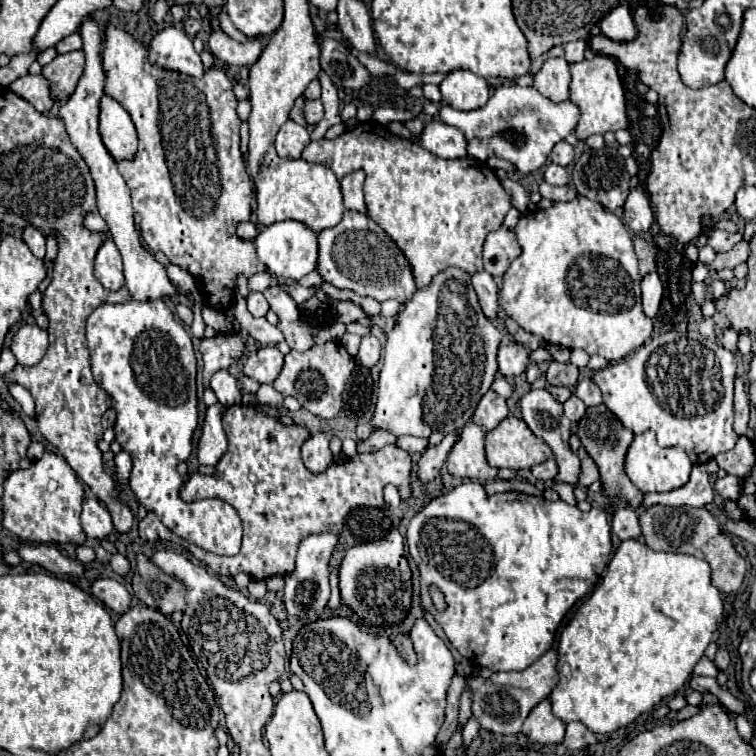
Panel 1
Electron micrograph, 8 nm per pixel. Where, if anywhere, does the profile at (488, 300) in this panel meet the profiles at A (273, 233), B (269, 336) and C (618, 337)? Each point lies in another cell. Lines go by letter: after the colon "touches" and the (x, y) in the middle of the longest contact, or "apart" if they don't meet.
A: apart
B: apart
C: touches (498, 296)

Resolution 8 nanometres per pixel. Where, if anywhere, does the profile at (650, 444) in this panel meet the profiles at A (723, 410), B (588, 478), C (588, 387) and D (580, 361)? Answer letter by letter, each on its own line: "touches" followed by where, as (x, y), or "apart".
A: touches (668, 446)
B: apart
C: apart
D: apart

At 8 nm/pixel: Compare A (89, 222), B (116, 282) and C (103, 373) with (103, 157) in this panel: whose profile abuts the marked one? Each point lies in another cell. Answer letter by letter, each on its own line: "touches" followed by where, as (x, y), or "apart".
A: touches (105, 222)
B: touches (121, 258)
C: touches (147, 300)

